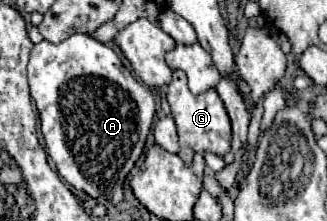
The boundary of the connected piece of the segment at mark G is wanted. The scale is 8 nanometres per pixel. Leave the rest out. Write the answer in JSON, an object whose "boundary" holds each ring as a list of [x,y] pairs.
{"boundary":[[[181,70],[173,72],[173,82],[167,90],[167,102],[173,112],[173,120],[179,132],[179,156],[185,164],[191,164],[195,152],[211,152],[217,156],[225,156],[231,148],[231,120],[227,116],[227,110],[215,90],[207,90],[199,96],[191,94],[187,88],[187,76]]]}

